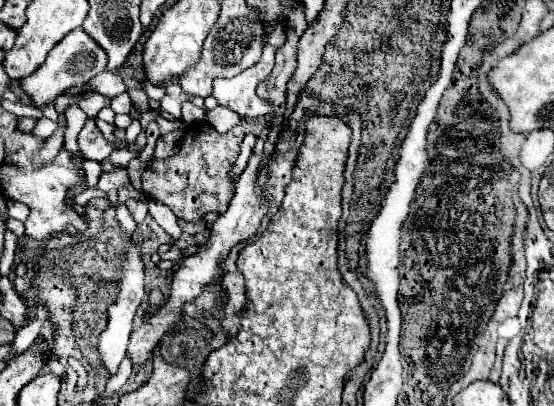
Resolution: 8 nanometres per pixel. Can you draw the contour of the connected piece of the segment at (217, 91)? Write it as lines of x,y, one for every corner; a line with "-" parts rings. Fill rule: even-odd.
280,18
276,24
274,24
274,30
270,32
270,36
266,38
266,48
262,52
262,58
258,64
254,64
252,68
240,72
238,76
230,78
230,80
224,80
224,78
216,78
214,80
214,90
212,90
212,96
218,100
220,106
226,106
234,112
238,112
242,118
260,118
260,116
268,116
272,112
272,104
270,100
262,100
258,94
256,94
256,88
262,80
266,80
266,76
272,72
272,66
274,66
274,56
278,52
278,46
282,46
286,42
286,32
288,28
284,28
284,20

